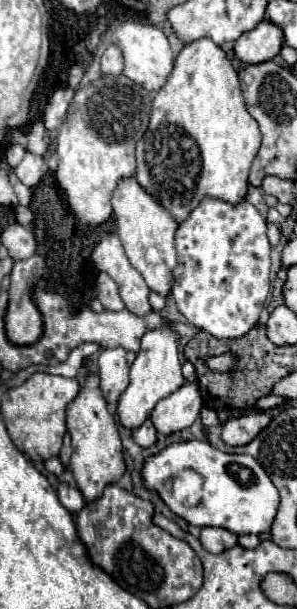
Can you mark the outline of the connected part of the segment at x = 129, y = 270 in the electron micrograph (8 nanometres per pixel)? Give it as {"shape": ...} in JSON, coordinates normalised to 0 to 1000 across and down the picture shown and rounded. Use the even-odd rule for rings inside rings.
{"shape":[[[370,383],[364,389],[350,389],[323,402],[310,425],[316,425],[316,435],[330,445],[364,448],[391,461],[404,491],[418,494],[418,504],[438,514],[492,517],[512,511],[512,504],[498,498],[505,475],[498,475],[485,455],[438,435],[397,386]]]}

